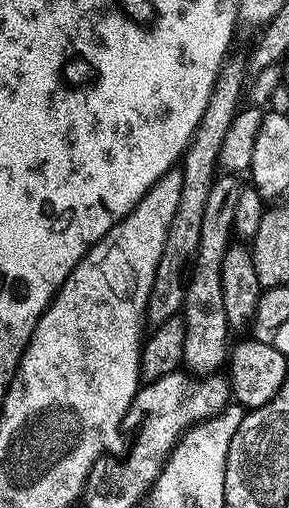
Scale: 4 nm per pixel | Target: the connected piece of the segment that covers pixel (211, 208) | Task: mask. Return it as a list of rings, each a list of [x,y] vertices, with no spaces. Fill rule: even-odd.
[[[222,174],[212,186],[212,194],[208,194],[208,202],[204,209],[204,223],[200,226],[200,246],[194,259],[194,270],[190,276],[190,286],[186,301],[181,310],[181,318],[186,323],[184,338],[184,364],[194,374],[214,374],[218,368],[227,363],[228,345],[232,333],[224,318],[224,286],[222,271],[224,270],[224,254],[232,246],[234,223],[236,222],[236,206],[240,203],[240,194],[244,184],[234,174]]]

